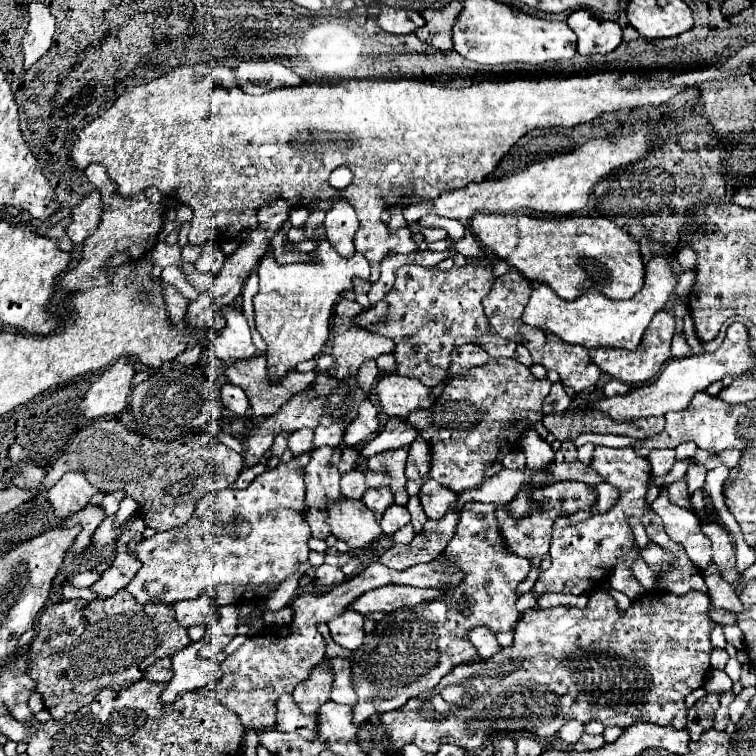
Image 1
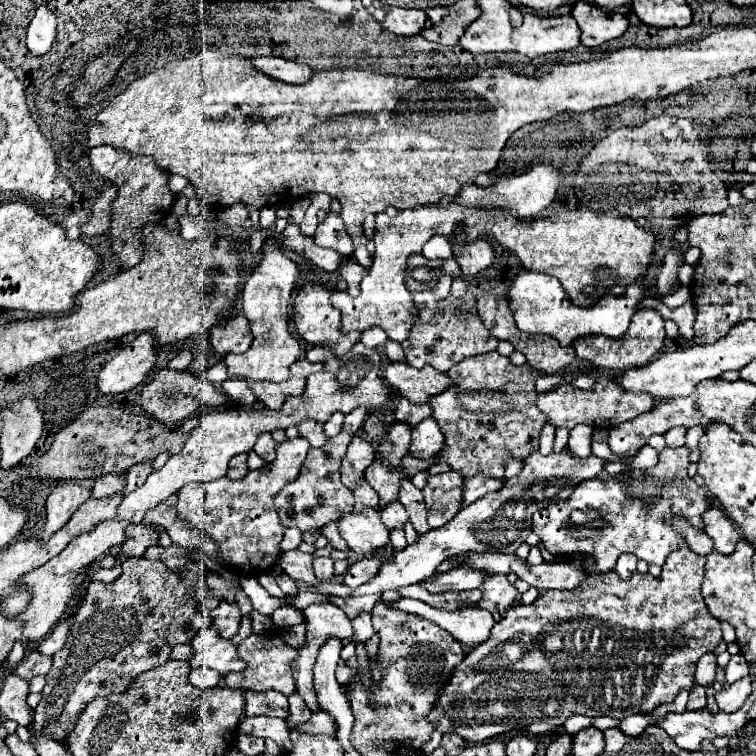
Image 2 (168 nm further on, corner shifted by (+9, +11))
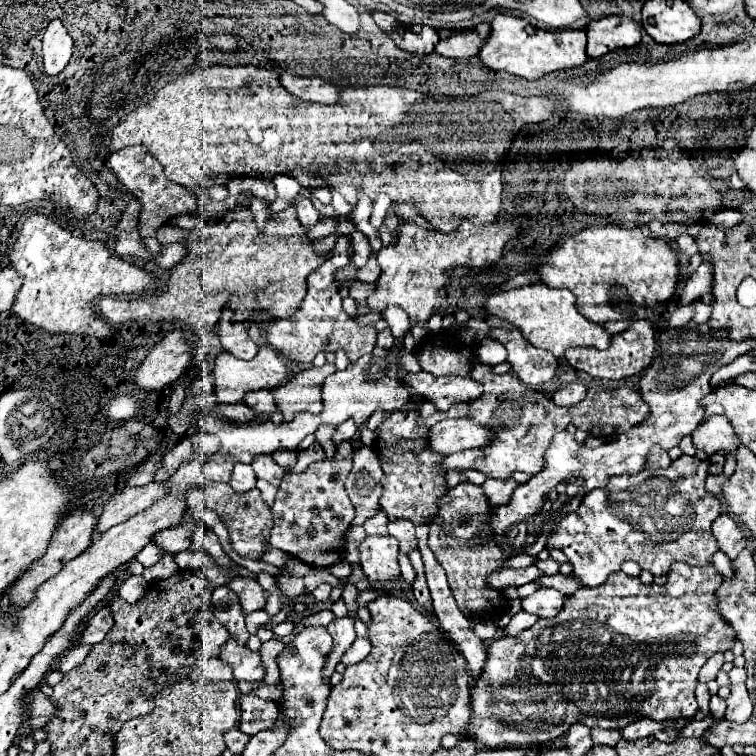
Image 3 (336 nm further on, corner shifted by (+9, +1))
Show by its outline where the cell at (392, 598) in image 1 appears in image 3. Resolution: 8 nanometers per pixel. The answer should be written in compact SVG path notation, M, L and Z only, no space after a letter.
M530 566L526 570L516 570L516 568L504 568L500 572L494 572L488 582L494 590L504 590L508 586L524 586L528 582L534 582L538 578L542 578L544 572L536 566Z

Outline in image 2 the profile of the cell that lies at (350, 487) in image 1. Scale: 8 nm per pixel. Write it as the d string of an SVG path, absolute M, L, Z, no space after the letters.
M360 480L360 484L356 484L356 488L352 488L352 494L354 494L354 510L360 512L362 508L378 508L378 494L374 492L374 488L366 482L366 480Z

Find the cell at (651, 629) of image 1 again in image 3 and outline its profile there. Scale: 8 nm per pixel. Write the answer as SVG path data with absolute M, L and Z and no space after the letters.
M674 562L668 574L668 582L664 586L652 584L652 586L644 586L638 578L626 576L622 570L616 574L610 574L604 582L604 586L598 586L596 590L592 588L580 588L576 590L572 596L568 596L564 600L564 606L560 610L558 616L554 618L540 618L530 630L520 632L518 636L506 636L506 638L498 638L494 642L490 642L490 654L488 660L484 664L482 676L478 678L476 686L472 688L472 722L468 726L466 736L476 738L478 742L482 742L488 748L502 748L502 746L528 746L528 744L542 744L542 742L550 742L556 740L560 736L564 736L570 728L570 724L582 722L590 728L626 728L628 724L648 716L652 720L674 720L674 718L692 718L698 710L698 702L694 696L694 688L696 688L696 678L700 668L704 666L704 662L716 654L716 652L726 652L732 650L734 640L736 640L736 632L728 626L728 622L724 622L724 618L720 618L718 606L716 606L716 590L720 588L720 582L724 578L718 574L718 570L708 564L708 566L688 566L682 562Z

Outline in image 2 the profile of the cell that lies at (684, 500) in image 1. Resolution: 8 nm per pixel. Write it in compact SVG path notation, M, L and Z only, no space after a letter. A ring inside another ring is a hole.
M664 448L656 466L646 470L634 470L630 476L610 476L600 472L592 480L576 484L568 500L560 500L542 508L534 514L532 532L542 538L544 546L552 554L590 554L596 560L600 572L614 568L620 554L630 552L648 564L662 566L664 560L674 552L686 546L686 540L668 526L672 514L680 514L696 528L702 528L702 514L710 508L706 494L698 492L700 486L686 474L688 470L688 450L686 448ZM572 510L600 510L602 518L610 522L598 536L590 538L572 538L568 532L568 520Z

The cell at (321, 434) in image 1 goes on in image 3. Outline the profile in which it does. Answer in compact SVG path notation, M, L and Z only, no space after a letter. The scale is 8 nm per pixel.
M348 418L346 422L342 422L338 428L336 428L336 434L334 434L334 440L340 444L340 442L344 442L344 440L352 440L354 436L356 436L356 432L358 432L358 426L356 426L356 422L352 420L352 418Z

